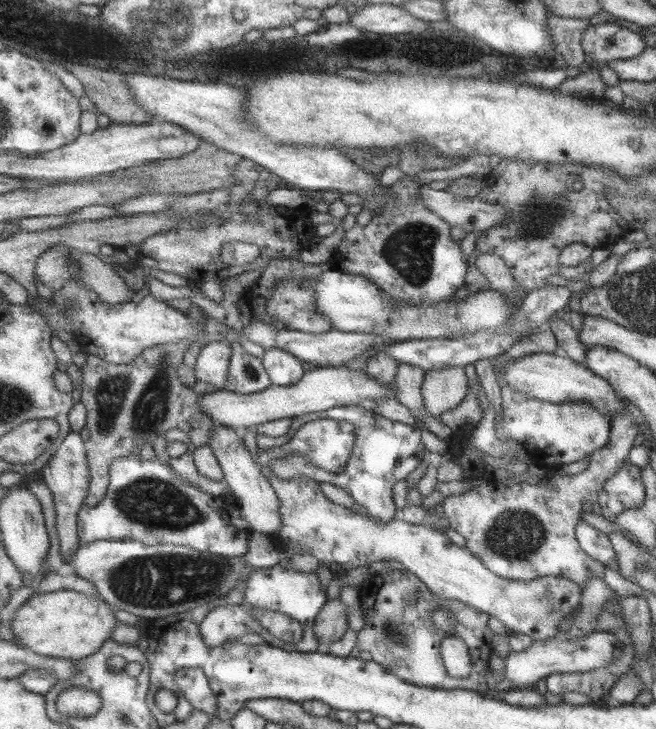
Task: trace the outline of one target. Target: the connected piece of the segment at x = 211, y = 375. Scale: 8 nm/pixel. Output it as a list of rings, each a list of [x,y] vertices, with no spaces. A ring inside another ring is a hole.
[[[212,341],[200,350],[195,375],[202,382],[210,382],[218,389],[226,389],[230,381],[230,368],[234,356],[232,342]]]

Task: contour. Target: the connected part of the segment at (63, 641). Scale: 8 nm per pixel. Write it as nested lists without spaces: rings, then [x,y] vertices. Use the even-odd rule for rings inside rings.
[[[60,590],[46,594],[34,594],[16,612],[12,630],[18,644],[54,658],[80,661],[100,651],[113,639],[119,620],[112,605],[104,598],[83,594],[74,590]]]

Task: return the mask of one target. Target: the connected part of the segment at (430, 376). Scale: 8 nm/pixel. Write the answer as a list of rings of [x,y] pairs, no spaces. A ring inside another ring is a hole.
[[[464,367],[426,371],[421,393],[426,414],[440,420],[440,416],[458,406],[468,392],[468,378]]]

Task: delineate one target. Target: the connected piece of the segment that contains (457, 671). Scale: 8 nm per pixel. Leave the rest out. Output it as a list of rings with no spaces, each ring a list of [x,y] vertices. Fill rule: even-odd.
[[[451,635],[445,637],[440,646],[440,651],[444,666],[450,676],[461,679],[466,676],[465,673],[470,672],[473,662],[469,648],[460,638]]]

